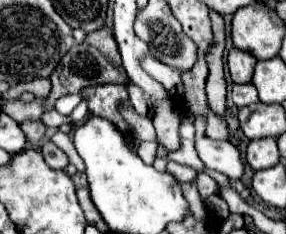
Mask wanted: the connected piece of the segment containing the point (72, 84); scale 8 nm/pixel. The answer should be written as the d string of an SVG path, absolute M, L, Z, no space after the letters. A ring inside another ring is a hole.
M104 25L94 33L88 33L86 39L82 43L78 43L76 47L72 47L58 63L58 67L52 71L50 75L52 81L52 91L46 99L46 109L52 109L58 97L70 95L70 93L78 93L84 87L90 85L102 85L102 83L120 83L120 85L128 85L130 77L126 75L124 67L122 67L122 59L120 59L120 51L112 33L112 27Z

